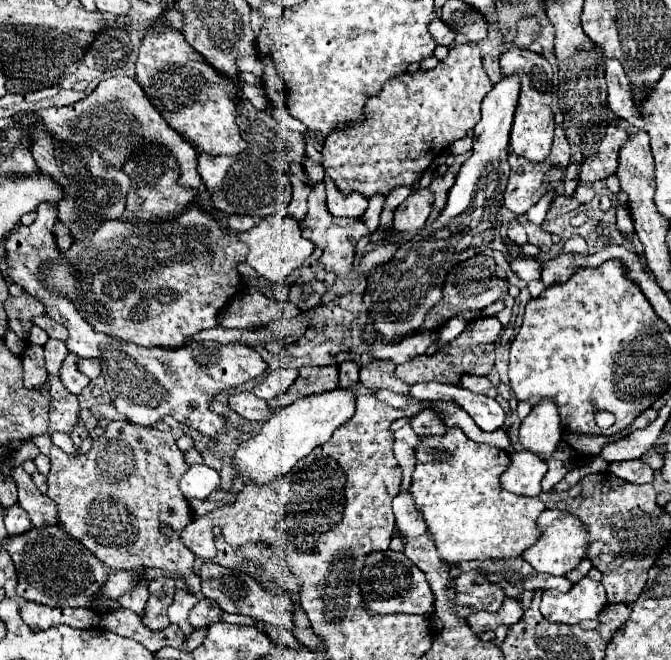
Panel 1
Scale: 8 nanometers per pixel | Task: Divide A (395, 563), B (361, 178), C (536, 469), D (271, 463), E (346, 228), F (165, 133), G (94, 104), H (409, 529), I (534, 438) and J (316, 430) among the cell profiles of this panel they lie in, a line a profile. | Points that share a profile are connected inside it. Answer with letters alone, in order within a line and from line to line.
A
B
C
D J
E
F G
H
I

